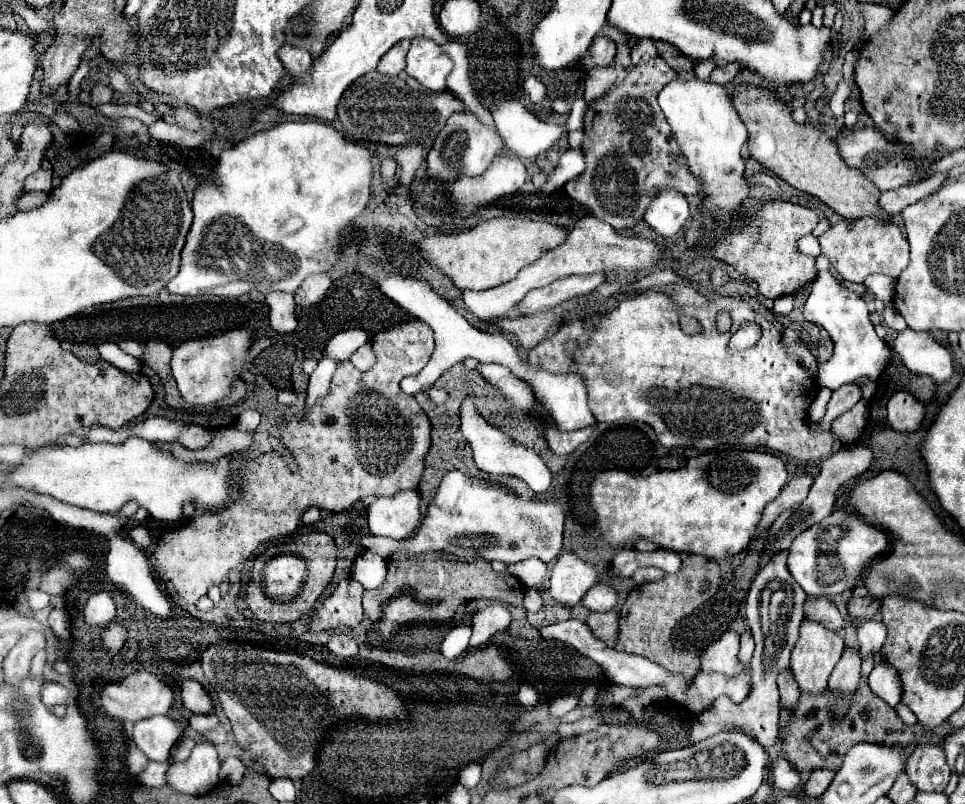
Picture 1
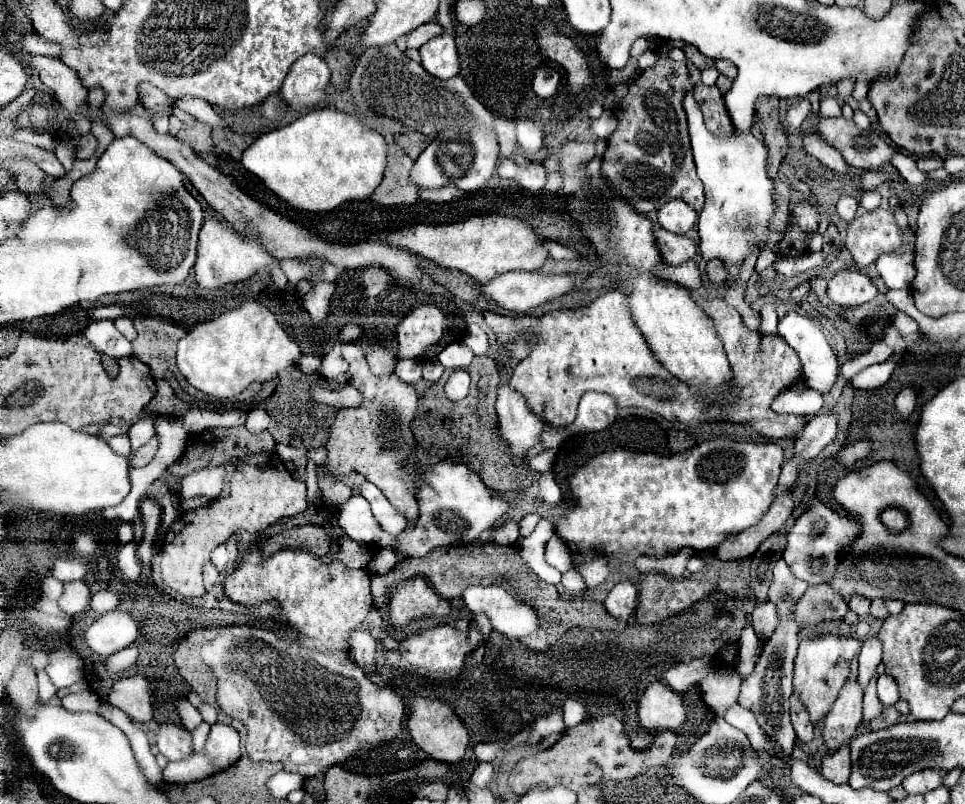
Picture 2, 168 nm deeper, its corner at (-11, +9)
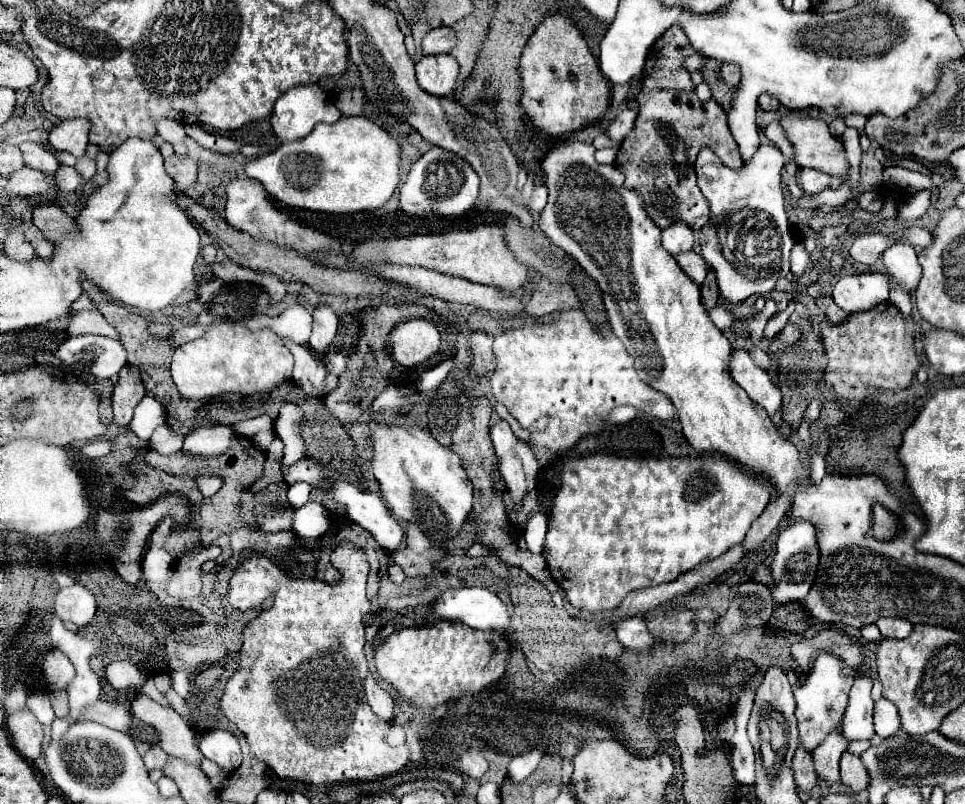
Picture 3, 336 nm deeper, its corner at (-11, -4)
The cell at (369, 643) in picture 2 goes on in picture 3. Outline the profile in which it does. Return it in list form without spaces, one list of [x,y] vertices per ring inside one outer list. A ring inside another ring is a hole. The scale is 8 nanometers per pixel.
[[[368,671],[366,679],[364,679],[364,691],[366,691],[366,699],[370,703],[370,707],[374,709],[374,713],[378,713],[382,719],[392,721],[392,713],[394,713],[394,701],[392,697],[378,685],[376,677]]]

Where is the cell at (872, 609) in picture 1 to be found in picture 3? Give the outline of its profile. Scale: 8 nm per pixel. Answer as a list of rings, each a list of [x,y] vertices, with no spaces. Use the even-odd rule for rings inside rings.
[[[878,619],[876,625],[878,625],[882,637],[902,639],[902,637],[908,637],[912,631],[912,623],[906,619]]]

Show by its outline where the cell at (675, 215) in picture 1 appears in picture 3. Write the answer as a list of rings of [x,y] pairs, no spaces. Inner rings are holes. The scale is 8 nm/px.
[[[674,223],[666,229],[662,229],[662,247],[670,251],[672,255],[690,251],[694,245],[694,233],[684,223]]]

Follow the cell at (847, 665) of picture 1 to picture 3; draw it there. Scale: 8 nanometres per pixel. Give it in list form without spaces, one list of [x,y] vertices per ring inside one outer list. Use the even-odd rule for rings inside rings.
[[[834,729],[826,735],[826,739],[812,751],[814,757],[814,769],[818,777],[822,777],[828,783],[836,783],[840,779],[838,763],[840,755],[848,749],[850,739],[842,733],[842,729]]]

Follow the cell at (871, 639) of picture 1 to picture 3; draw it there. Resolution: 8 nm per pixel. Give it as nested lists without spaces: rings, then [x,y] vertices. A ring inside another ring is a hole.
[[[858,675],[852,689],[850,689],[850,701],[844,713],[842,731],[848,739],[872,739],[874,737],[874,725],[872,725],[872,679],[868,675]]]

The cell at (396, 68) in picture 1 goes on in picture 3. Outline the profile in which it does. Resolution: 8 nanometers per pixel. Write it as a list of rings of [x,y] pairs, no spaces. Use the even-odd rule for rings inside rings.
[[[438,27],[424,35],[422,39],[422,53],[424,55],[438,55],[438,53],[450,53],[450,49],[456,45],[454,29],[450,27]]]

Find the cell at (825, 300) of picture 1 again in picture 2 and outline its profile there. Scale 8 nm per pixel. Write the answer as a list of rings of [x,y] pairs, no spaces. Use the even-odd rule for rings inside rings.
[[[856,268],[838,272],[828,284],[828,296],[832,304],[840,308],[860,306],[872,300],[876,294],[878,294],[878,288],[874,286],[874,282],[866,274],[858,272]]]

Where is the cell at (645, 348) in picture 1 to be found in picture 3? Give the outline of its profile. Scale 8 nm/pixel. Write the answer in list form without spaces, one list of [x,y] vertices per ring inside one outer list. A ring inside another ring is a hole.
[[[582,309],[562,311],[558,321],[550,325],[530,325],[506,331],[494,339],[494,353],[498,361],[498,367],[492,373],[490,381],[494,399],[508,409],[508,413],[522,425],[522,429],[530,429],[542,415],[548,415],[550,419],[546,429],[530,431],[528,443],[532,447],[544,445],[558,453],[566,453],[578,443],[580,437],[584,437],[592,429],[592,425],[600,417],[604,417],[610,409],[616,409],[620,405],[632,405],[638,411],[650,413],[662,421],[676,419],[678,411],[674,409],[670,397],[652,389],[638,377],[634,369],[634,359],[628,355],[622,341],[618,341],[610,323],[604,323],[598,331]]]

